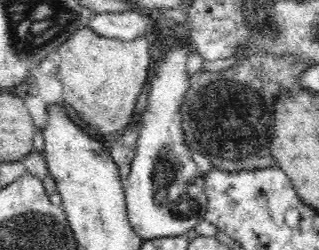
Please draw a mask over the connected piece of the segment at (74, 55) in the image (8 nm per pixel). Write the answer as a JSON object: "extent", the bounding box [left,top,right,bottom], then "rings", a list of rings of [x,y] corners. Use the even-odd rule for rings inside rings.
{"extent":[55,26,151,135],"rings":[[[88,26],[75,31],[71,38],[55,52],[57,72],[62,83],[63,103],[99,135],[120,133],[129,125],[137,98],[147,84],[151,63],[149,43],[145,36],[132,41],[120,41],[96,35]]]}

